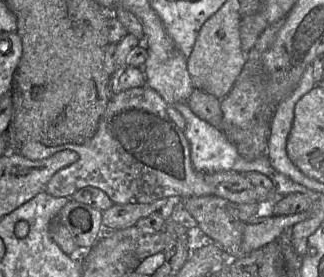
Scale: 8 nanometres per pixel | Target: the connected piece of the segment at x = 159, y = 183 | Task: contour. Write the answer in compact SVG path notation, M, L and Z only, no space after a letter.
M147 85L116 91L100 119L95 135L86 143L64 144L49 147L36 141L23 143L16 152L29 160L36 161L50 157L64 150L72 150L79 156L78 160L57 171L46 185L45 192L54 197L68 199L78 190L95 187L107 194L114 204L147 204L161 198L171 201L193 196L218 196L230 203L258 203L269 205L278 197L274 190L254 186L245 174L234 170L204 173L196 171L191 161L191 148L184 132L172 121L167 113L168 103L155 90Z

